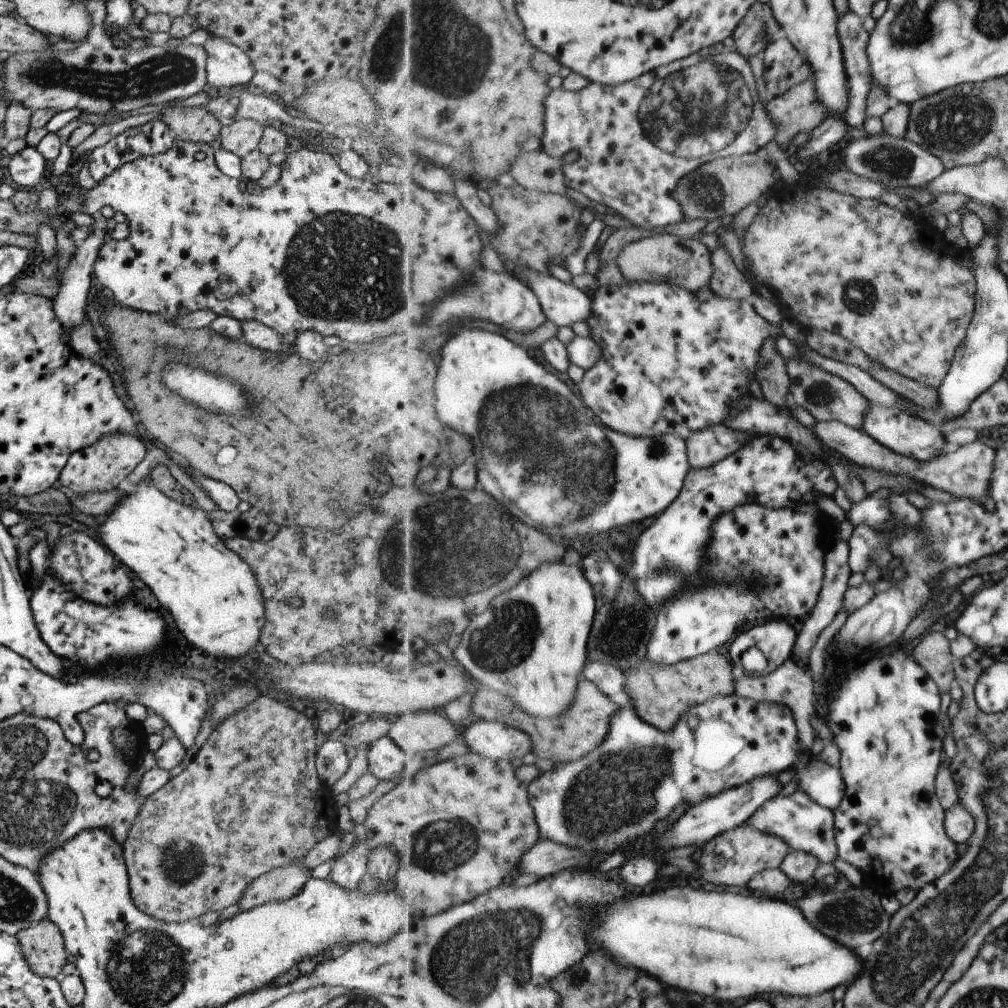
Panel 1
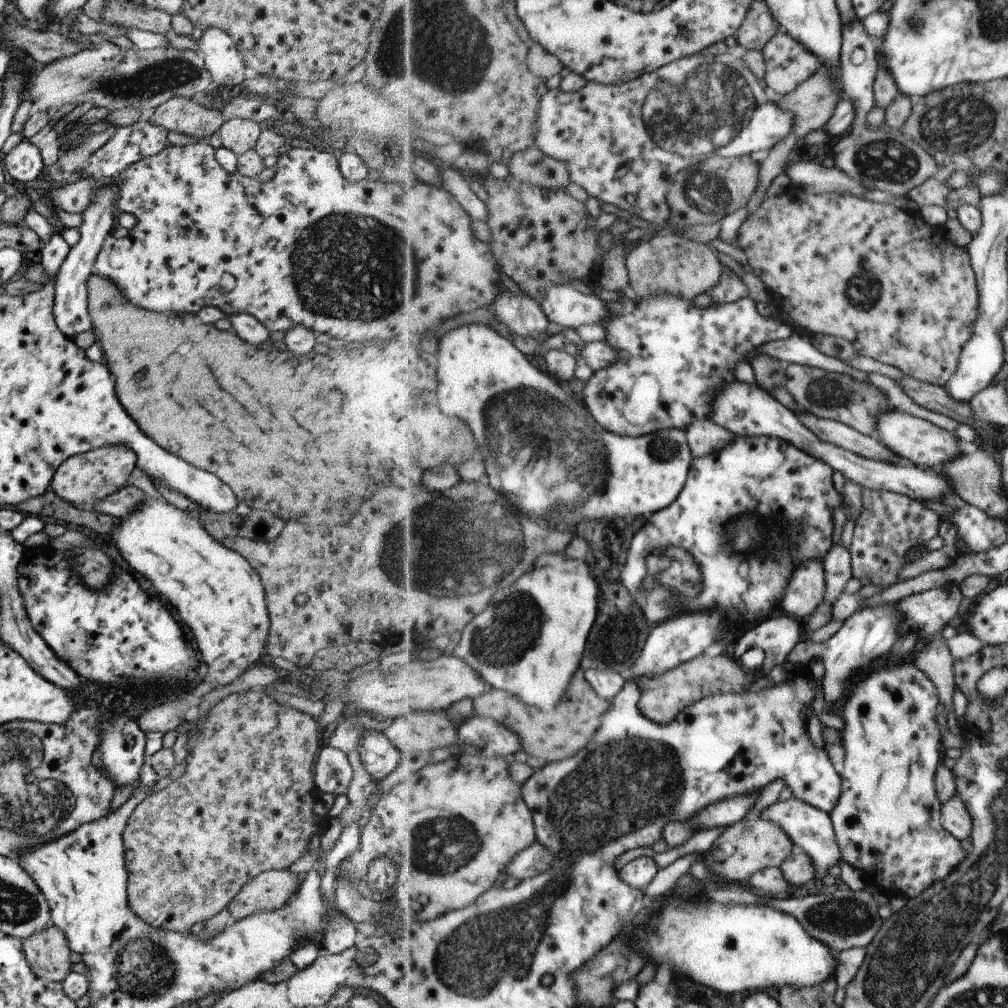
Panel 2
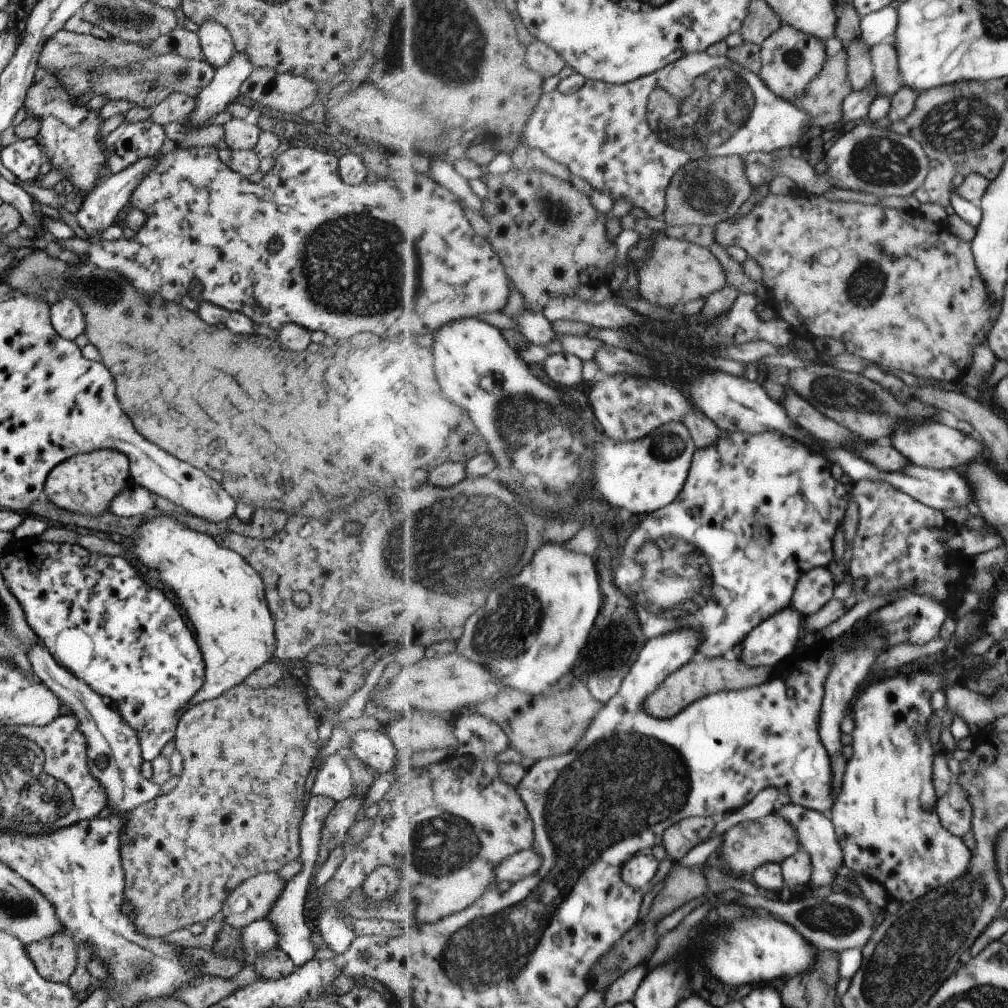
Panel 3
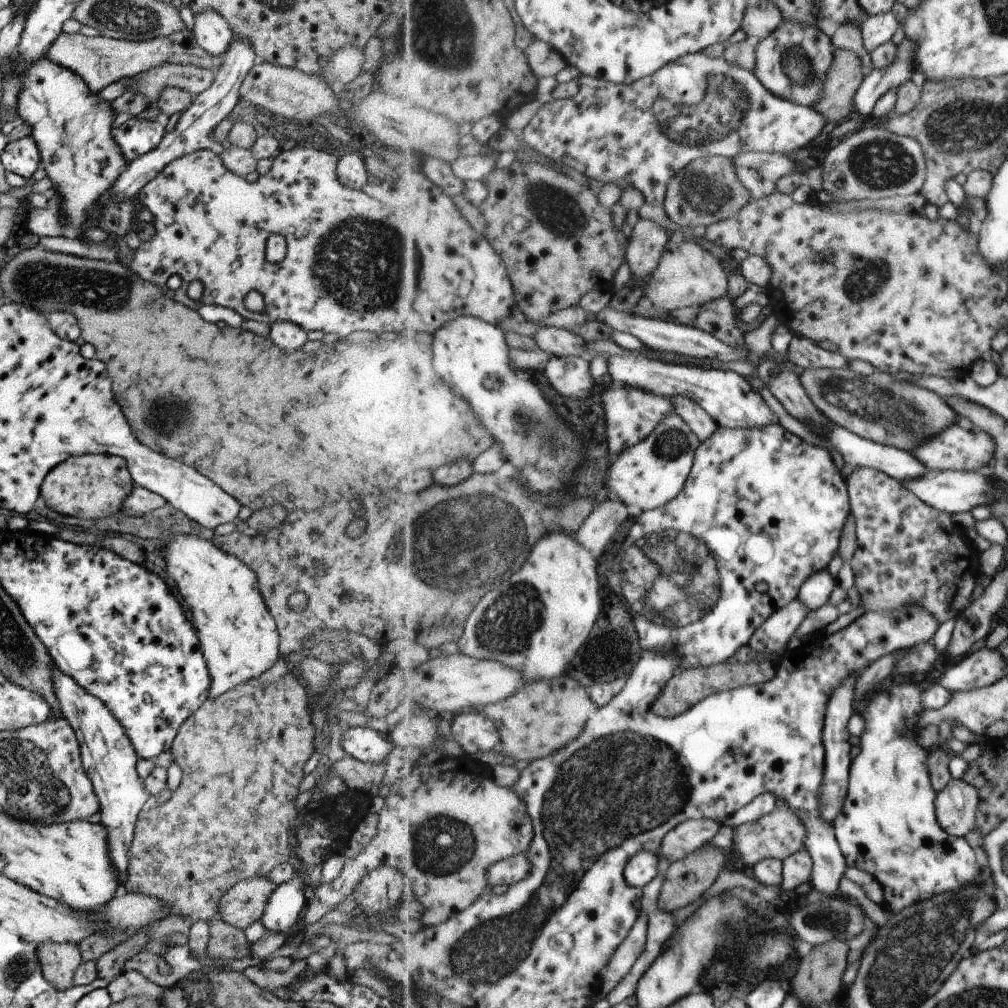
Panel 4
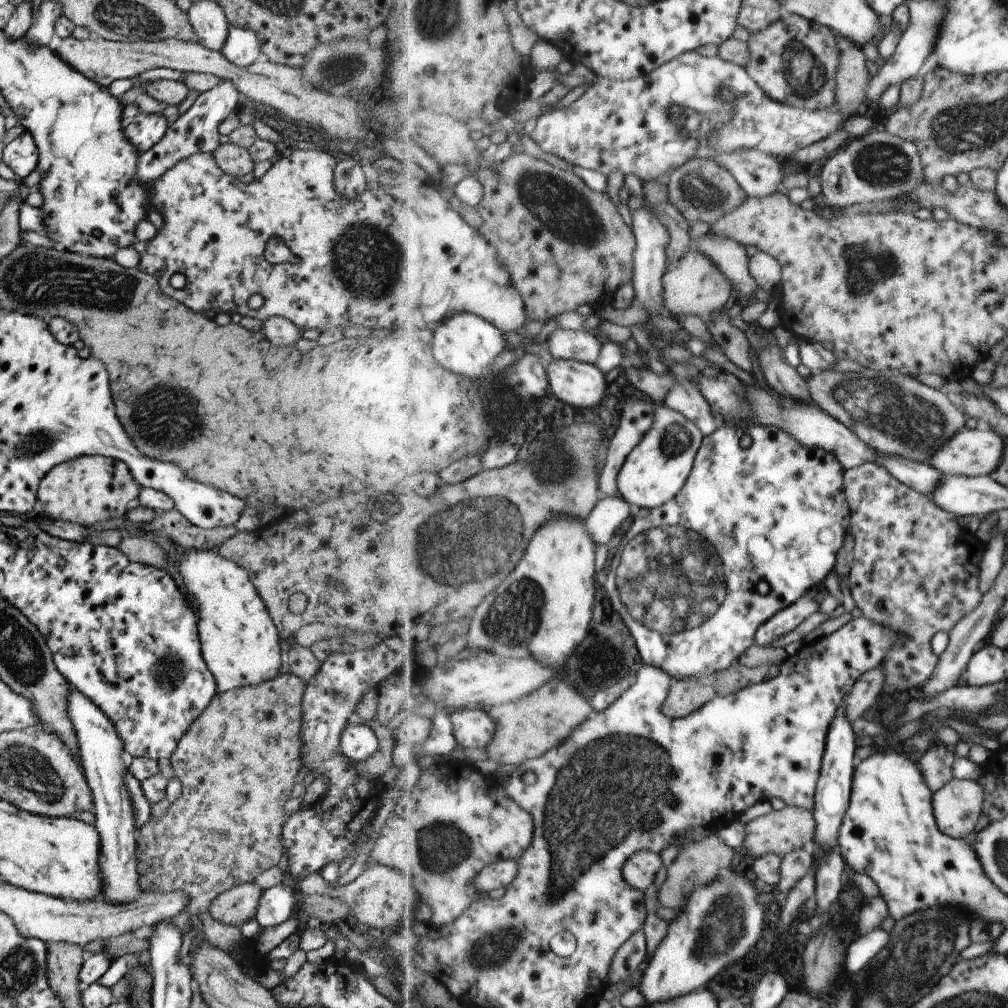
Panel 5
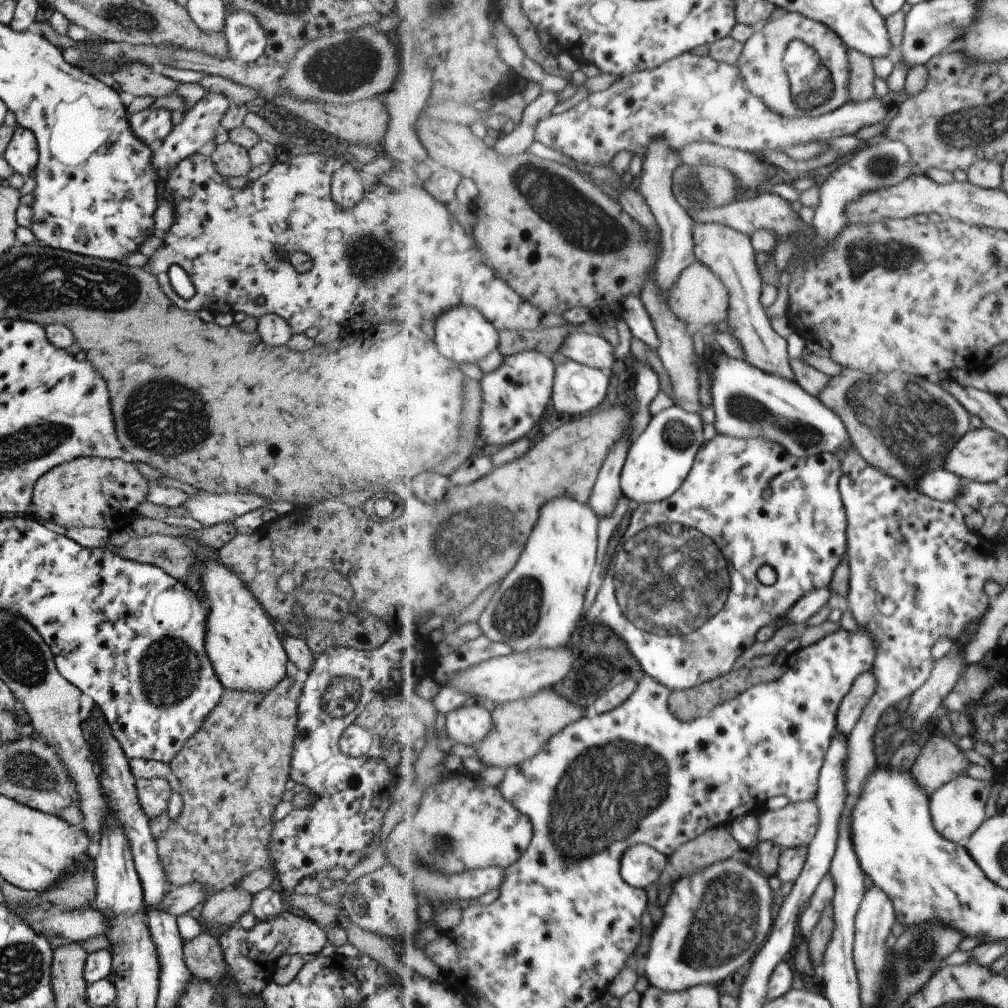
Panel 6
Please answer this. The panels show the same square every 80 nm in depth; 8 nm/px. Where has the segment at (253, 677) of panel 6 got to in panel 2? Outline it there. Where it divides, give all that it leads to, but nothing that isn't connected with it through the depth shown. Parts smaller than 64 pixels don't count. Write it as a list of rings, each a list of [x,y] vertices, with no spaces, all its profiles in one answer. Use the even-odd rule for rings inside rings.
[[[146,498],[137,509],[126,517],[119,519],[116,529],[111,534],[115,547],[123,560],[133,570],[140,572],[153,584],[158,598],[167,600],[177,614],[179,620],[191,630],[199,659],[207,666],[203,680],[193,689],[183,691],[173,702],[167,700],[153,707],[145,708],[135,720],[143,732],[162,732],[175,730],[190,711],[195,711],[201,698],[213,688],[225,687],[233,683],[249,667],[253,667],[258,658],[266,650],[266,638],[269,630],[264,588],[254,568],[237,551],[225,548],[216,541],[198,523],[195,513],[188,513],[171,506],[169,503]]]

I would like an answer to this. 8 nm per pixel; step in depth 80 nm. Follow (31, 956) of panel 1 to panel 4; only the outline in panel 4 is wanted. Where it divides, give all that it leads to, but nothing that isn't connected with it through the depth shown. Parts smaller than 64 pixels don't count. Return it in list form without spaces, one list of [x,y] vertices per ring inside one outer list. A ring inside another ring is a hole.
[[[45,941],[36,946],[36,955],[44,979],[58,991],[73,987],[72,978],[79,966],[79,950],[75,943]]]

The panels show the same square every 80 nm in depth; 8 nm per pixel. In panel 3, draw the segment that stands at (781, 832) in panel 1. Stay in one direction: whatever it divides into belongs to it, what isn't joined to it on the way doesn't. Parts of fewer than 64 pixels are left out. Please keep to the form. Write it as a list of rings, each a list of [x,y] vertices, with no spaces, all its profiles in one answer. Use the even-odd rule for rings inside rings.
[[[791,802],[787,805],[778,806],[777,812],[794,825],[802,848],[812,856],[813,872],[811,883],[817,888],[830,886],[834,889],[833,880],[839,875],[840,868],[845,865],[845,859],[842,845],[839,842],[838,832],[830,815]]]

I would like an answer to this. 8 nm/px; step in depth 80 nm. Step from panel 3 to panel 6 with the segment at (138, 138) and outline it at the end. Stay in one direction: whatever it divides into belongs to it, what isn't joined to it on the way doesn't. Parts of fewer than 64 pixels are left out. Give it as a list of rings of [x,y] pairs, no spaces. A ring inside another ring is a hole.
[[[150,106],[133,113],[129,119],[131,132],[147,146],[154,146],[172,129],[169,109]]]

